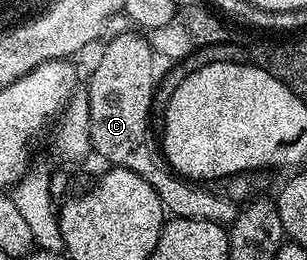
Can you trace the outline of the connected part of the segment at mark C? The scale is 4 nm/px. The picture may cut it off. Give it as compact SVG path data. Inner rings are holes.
M141 32L118 33L102 49L90 73L90 144L111 166L140 175L160 195L167 214L184 219L215 221L226 227L238 216L239 206L213 193L213 188L178 176L162 153L162 146L150 134L150 108L156 97L156 54Z

